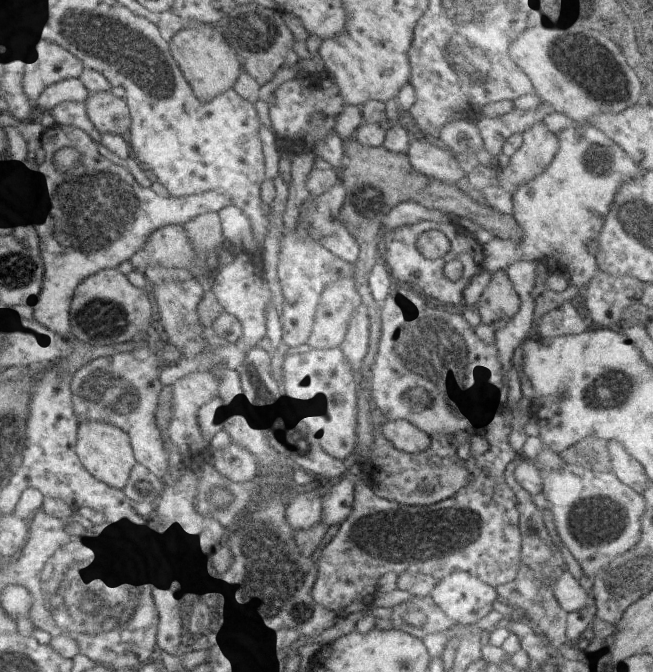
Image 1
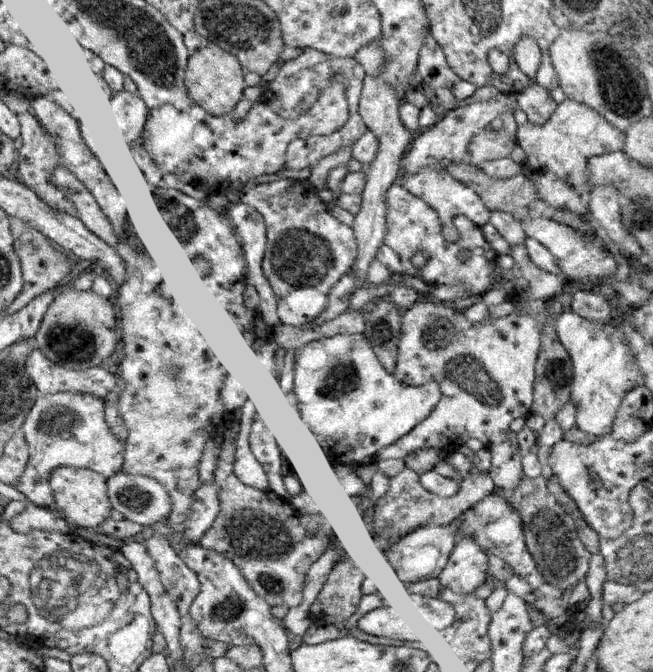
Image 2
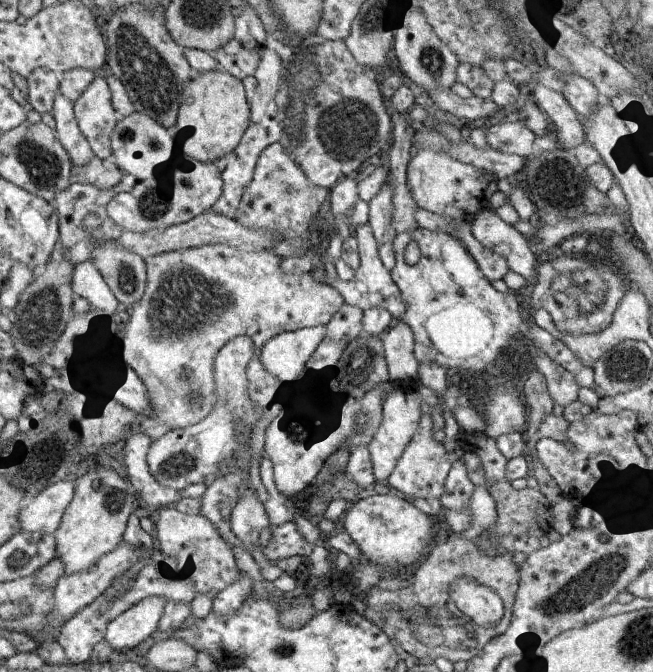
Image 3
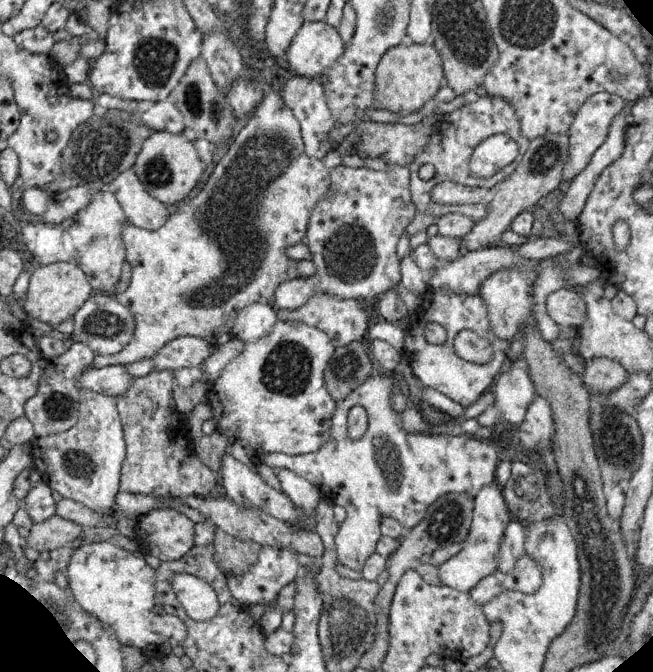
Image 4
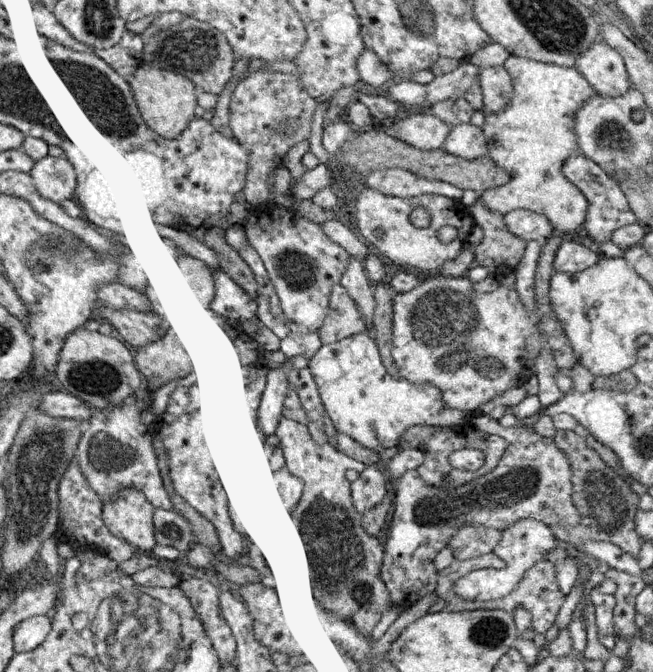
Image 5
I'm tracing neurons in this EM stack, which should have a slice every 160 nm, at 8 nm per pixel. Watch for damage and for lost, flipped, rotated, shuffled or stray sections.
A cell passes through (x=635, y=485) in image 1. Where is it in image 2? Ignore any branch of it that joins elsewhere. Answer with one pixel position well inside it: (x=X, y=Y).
(x=635, y=416)

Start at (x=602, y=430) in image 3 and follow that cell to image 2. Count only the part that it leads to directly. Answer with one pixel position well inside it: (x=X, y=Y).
(x=599, y=477)

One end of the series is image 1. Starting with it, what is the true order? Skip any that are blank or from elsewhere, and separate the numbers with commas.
1, 5, 2, 4, 3

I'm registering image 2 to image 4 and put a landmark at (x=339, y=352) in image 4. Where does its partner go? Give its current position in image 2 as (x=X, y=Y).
(x=362, y=329)

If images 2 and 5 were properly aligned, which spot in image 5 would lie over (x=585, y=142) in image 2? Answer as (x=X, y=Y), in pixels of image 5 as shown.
(x=538, y=94)

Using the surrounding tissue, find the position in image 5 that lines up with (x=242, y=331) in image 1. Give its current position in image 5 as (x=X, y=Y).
(x=263, y=340)

